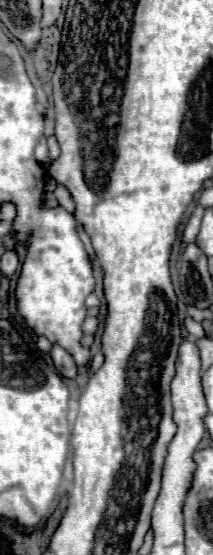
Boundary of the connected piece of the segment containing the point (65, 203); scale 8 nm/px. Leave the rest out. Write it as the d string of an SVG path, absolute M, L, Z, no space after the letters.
M56 185L54 197L58 199L58 203L60 203L64 209L68 209L70 213L74 213L74 201L72 201L72 195L70 195L70 191L68 191L64 185Z

